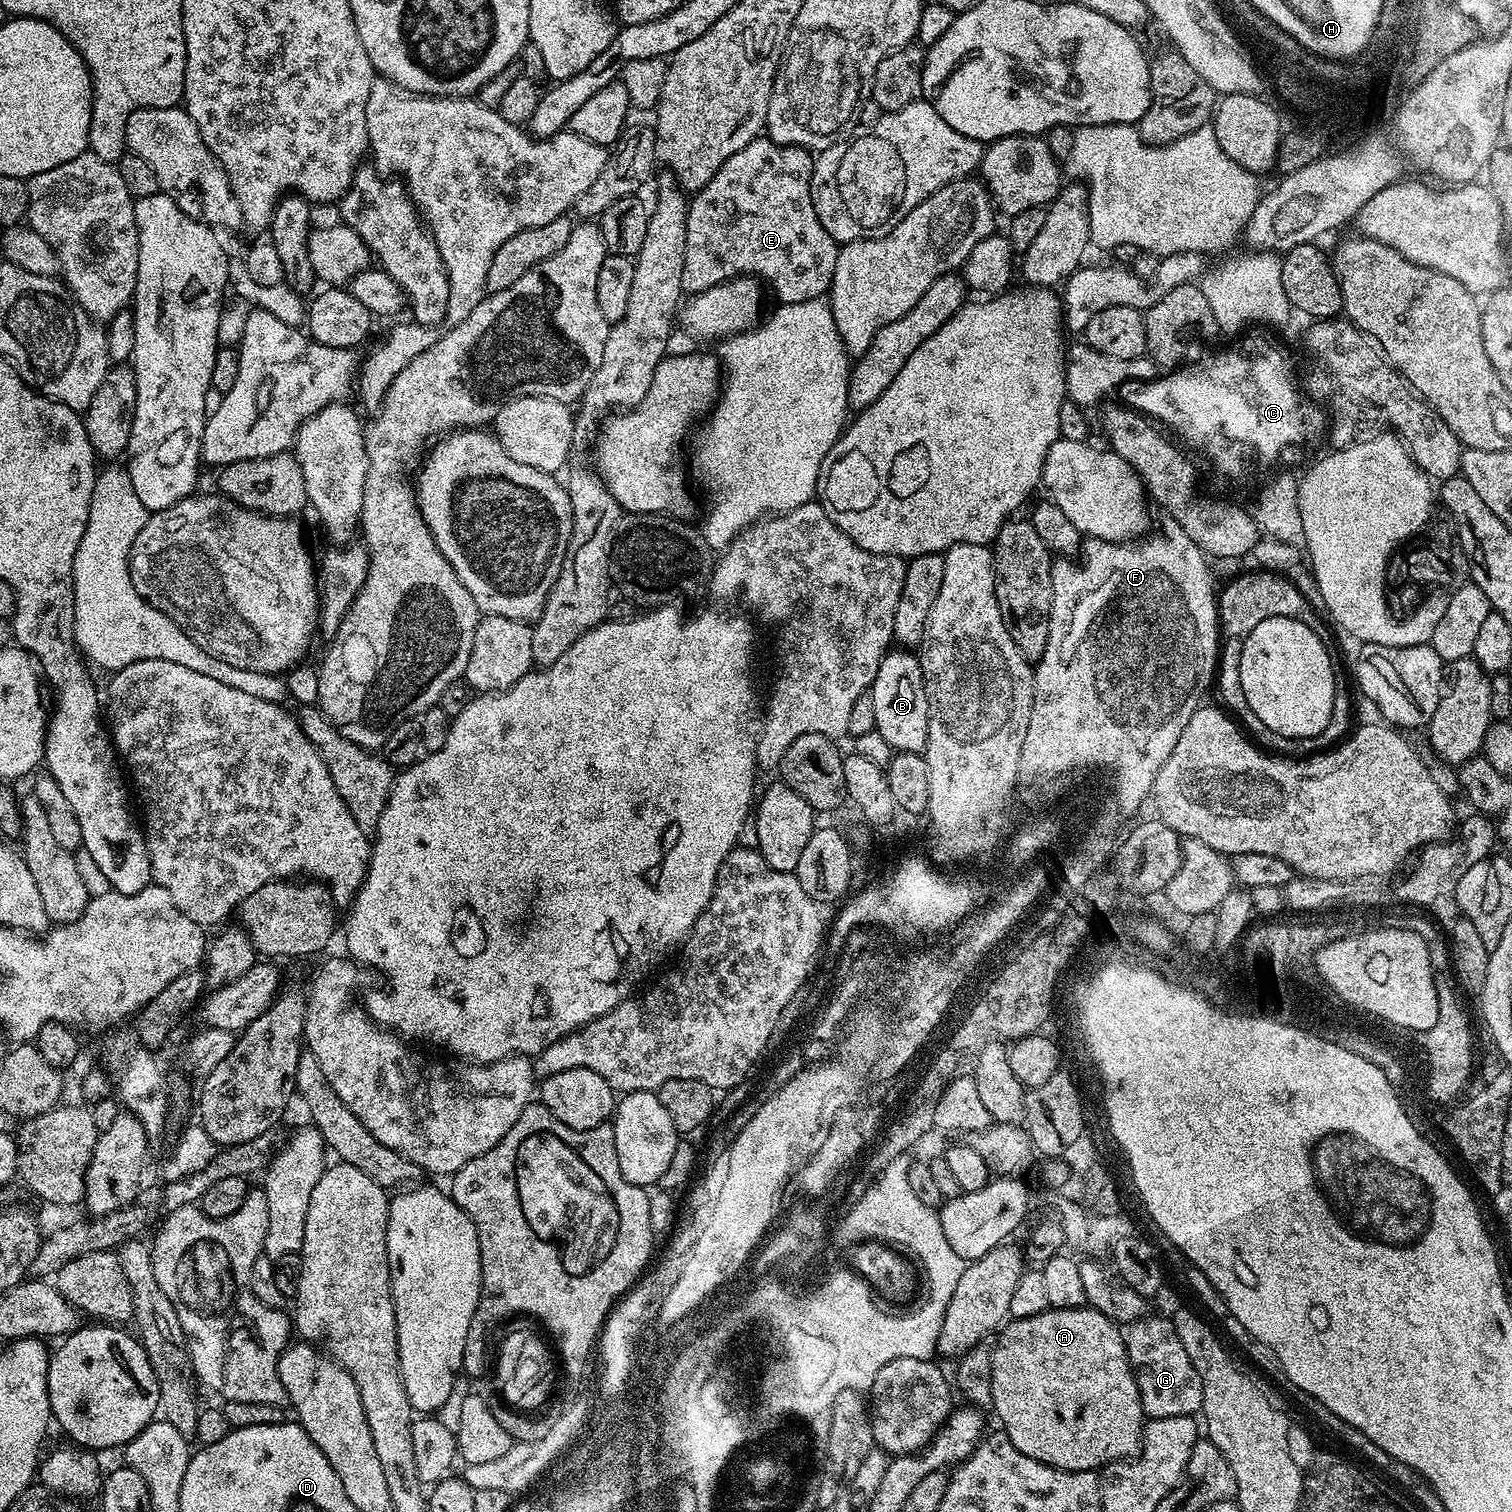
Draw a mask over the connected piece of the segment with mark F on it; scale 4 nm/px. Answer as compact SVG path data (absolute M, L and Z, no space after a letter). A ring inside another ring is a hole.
M1170 518L1165 519L1164 536L1152 536L1153 534L1145 535L1143 538L1123 544L1115 544L1110 540L1093 540L1085 539L1082 544L1082 555L1079 557L1080 564L1075 564L1077 561L1072 558L1060 558L1052 565L1053 576L1053 604L1052 612L1049 613L1049 637L1046 640L1045 652L1041 655L1040 660L1035 661L1034 676L1037 681L1045 680L1044 688L1037 691L1036 698L1032 702L1032 713L1030 714L1030 726L1026 730L1026 742L1022 742L1022 758L1020 759L1021 773L1028 774L1033 772L1041 778L1049 778L1053 776L1063 776L1064 773L1077 769L1078 766L1103 764L1104 767L1113 767L1118 776L1119 786L1125 808L1141 809L1144 804L1143 800L1153 795L1156 787L1156 779L1158 778L1158 770L1162 770L1162 766L1166 762L1166 758L1170 758L1170 754L1174 750L1174 746L1178 746L1178 738L1182 738L1182 732L1186 730L1186 722L1190 722L1189 712L1192 712L1193 704L1196 704L1196 697L1204 690L1204 685L1213 687L1214 678L1212 675L1216 672L1216 655L1220 652L1220 640L1222 641L1222 633L1220 630L1220 617L1218 615L1218 588L1217 585L1212 585L1212 572L1208 569L1210 564L1209 557L1204 555L1204 551L1194 542L1190 542L1190 534L1186 534L1186 530L1182 530L1182 526L1178 526L1178 522L1174 522Z

